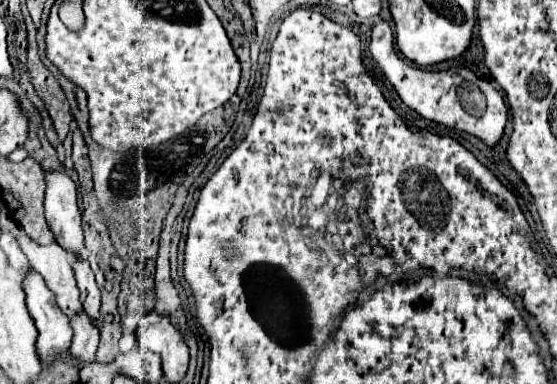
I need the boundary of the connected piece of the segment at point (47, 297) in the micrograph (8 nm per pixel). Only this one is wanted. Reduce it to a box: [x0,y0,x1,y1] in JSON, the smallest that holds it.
[23,269,71,365]

